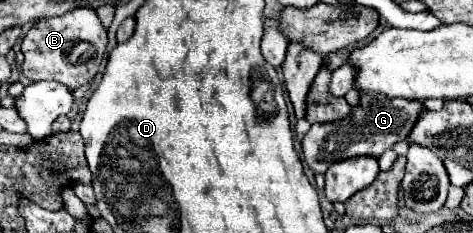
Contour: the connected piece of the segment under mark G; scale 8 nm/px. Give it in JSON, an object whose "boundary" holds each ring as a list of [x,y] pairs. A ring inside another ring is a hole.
{"boundary":[[[364,95],[360,97],[360,107],[352,109],[352,113],[342,119],[328,125],[312,125],[312,129],[302,139],[302,153],[304,161],[314,173],[326,173],[326,169],[342,161],[350,155],[372,155],[380,157],[386,149],[390,149],[394,143],[406,139],[412,125],[416,123],[418,113],[422,111],[422,103],[418,101],[406,101],[406,99],[388,99],[388,97],[374,97]]]}

